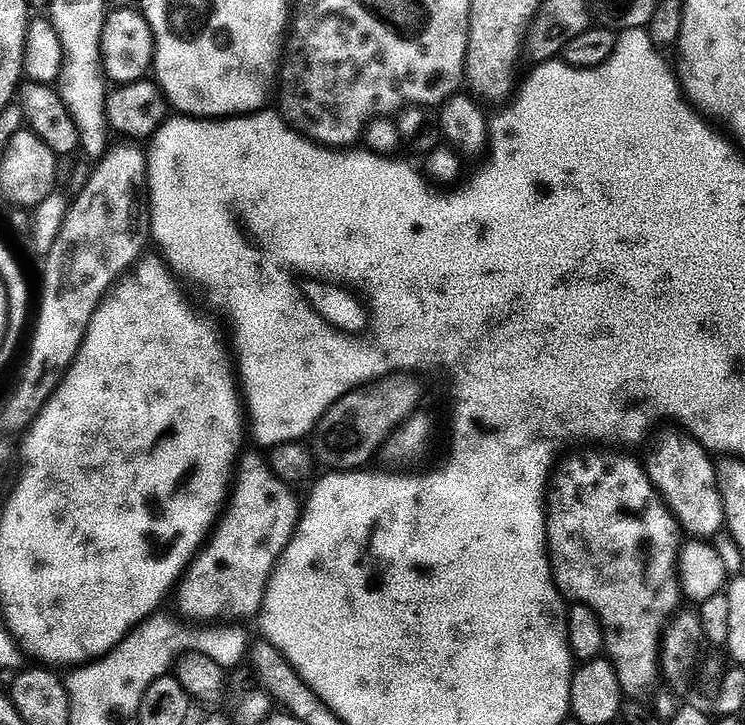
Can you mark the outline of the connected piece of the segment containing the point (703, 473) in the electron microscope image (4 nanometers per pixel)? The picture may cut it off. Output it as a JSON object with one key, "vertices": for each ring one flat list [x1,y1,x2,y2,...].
{"vertices":[[684,430,676,432,655,433,652,444,652,457,646,460,648,476,652,480,657,492,664,498,664,503,672,509,672,515,676,517,680,526,692,538,712,538,725,527,725,514,723,498,720,497,719,482,717,480,717,465,707,448,699,440,693,440,691,435]]}

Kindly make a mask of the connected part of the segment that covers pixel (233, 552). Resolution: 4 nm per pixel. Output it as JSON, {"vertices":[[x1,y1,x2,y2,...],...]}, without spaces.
{"vertices":[[245,455,238,464,238,479,230,496,230,503,217,523,210,539,205,543,196,561,202,568,222,566,222,576,232,582,248,578,262,578,262,586,268,586,272,569,280,560,302,515,302,504,292,493,292,484,277,476,267,459,255,460]]}

